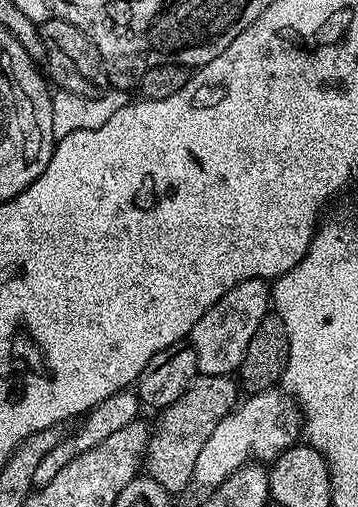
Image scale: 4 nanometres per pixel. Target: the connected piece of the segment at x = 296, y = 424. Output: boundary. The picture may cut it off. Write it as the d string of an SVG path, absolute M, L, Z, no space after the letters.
M271 390L247 395L234 411L225 416L220 426L212 430L212 438L204 442L204 450L200 450L200 458L196 458L193 483L203 484L206 490L213 490L237 468L244 468L253 460L272 462L283 450L291 447L299 436L300 420L296 415L296 404L285 391Z

